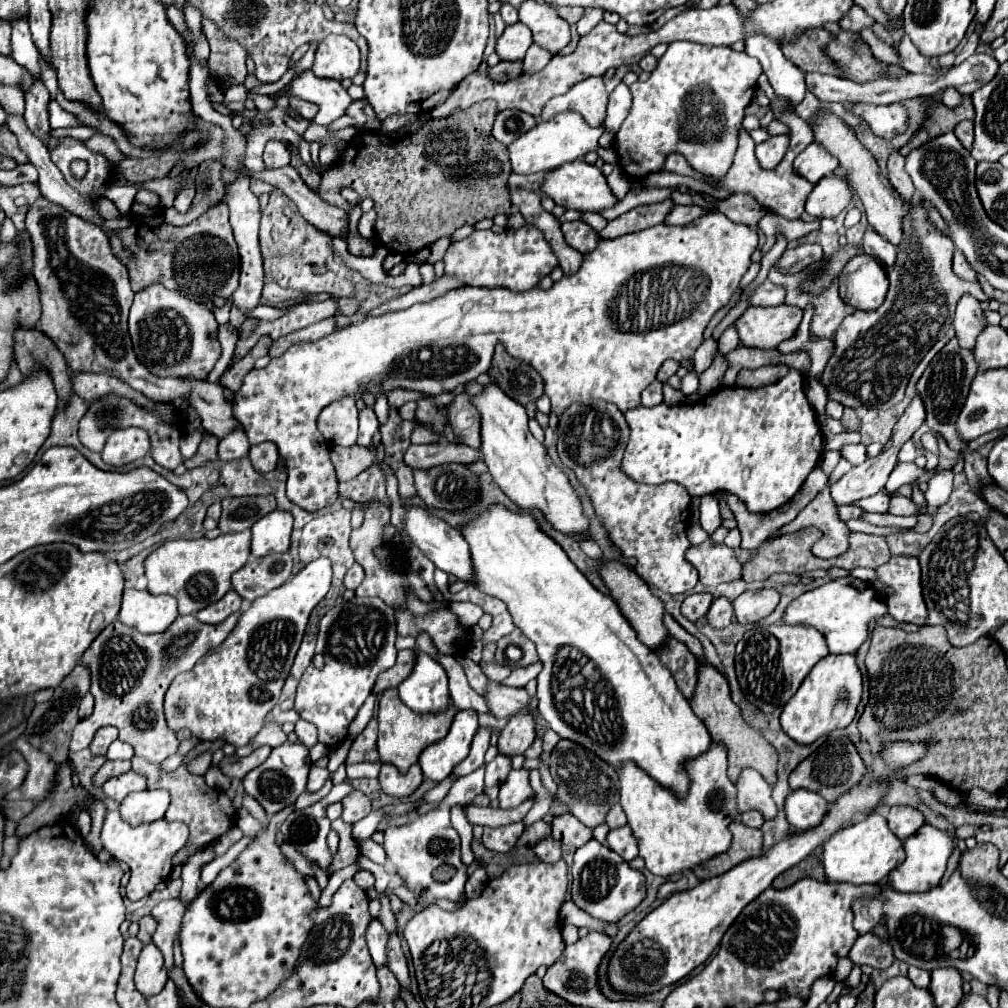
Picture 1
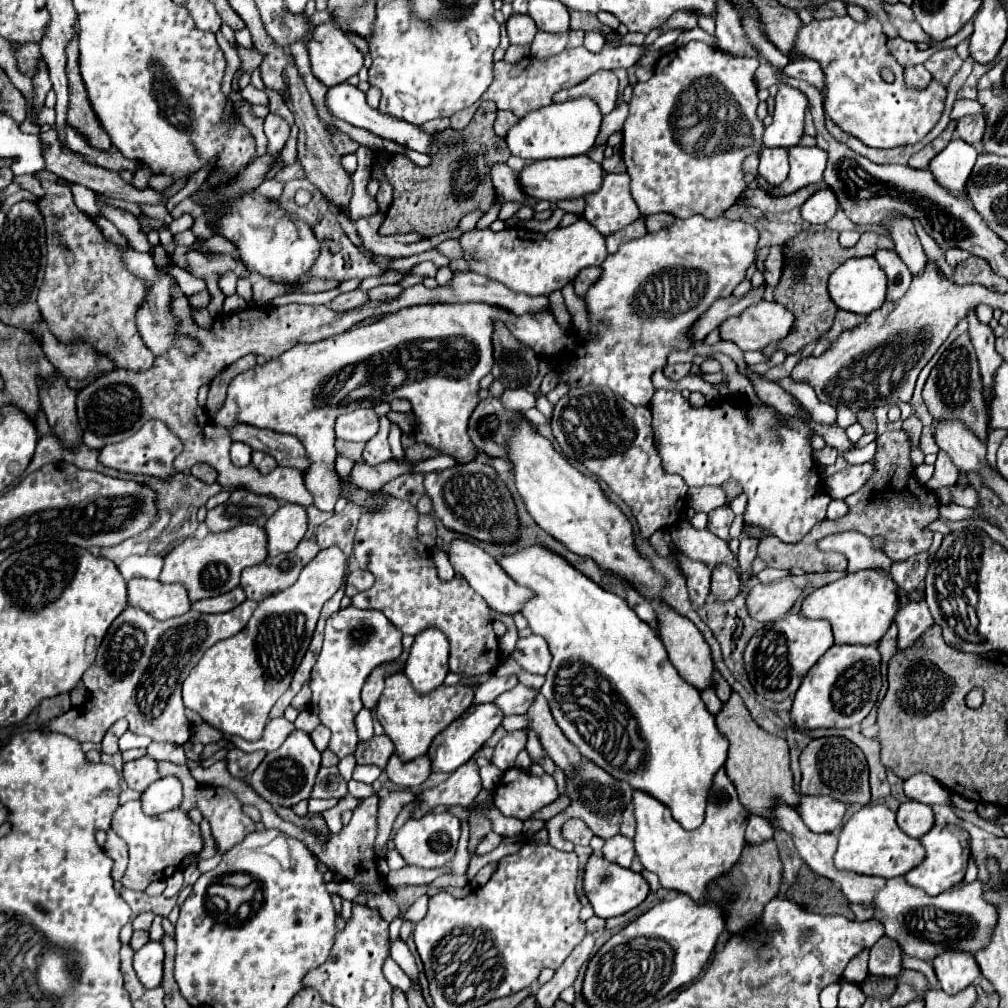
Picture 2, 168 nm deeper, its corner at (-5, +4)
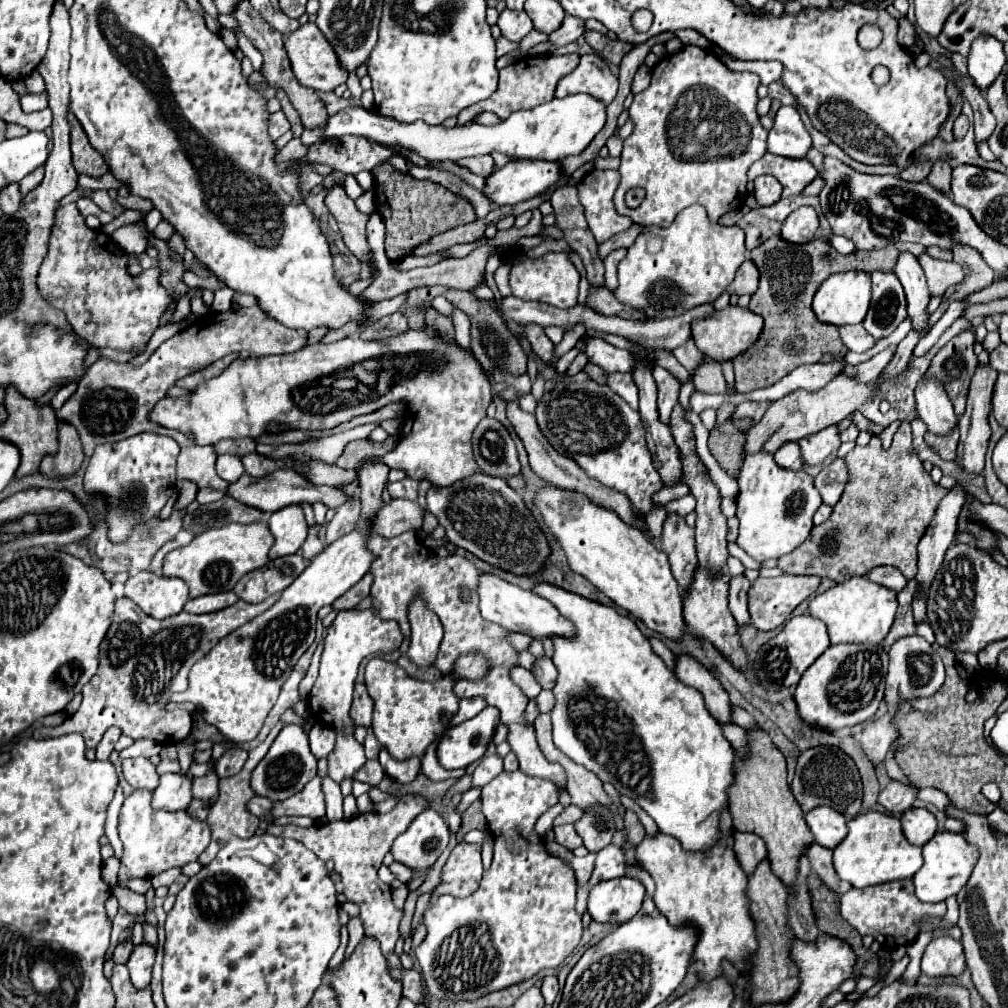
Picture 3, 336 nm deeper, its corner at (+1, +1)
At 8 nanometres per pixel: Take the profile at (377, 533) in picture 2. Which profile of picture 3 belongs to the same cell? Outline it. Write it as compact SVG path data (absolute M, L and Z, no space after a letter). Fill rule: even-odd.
M402 532L394 538L384 538L378 534L368 534L368 550L374 554L374 562L370 564L370 574L374 576L374 584L370 590L372 596L372 608L380 618L396 620L404 638L408 638L410 624L408 624L408 606L414 598L422 598L426 606L436 612L444 626L444 640L440 644L438 658L434 666L446 674L452 676L454 664L458 656L462 654L480 654L490 660L490 670L480 680L466 680L466 678L454 678L454 694L458 698L474 698L482 696L486 702L500 710L500 721L508 726L508 742L512 752L518 756L520 770L528 776L548 778L556 786L564 788L566 776L562 766L548 762L536 742L536 734L532 726L524 726L524 708L528 704L528 698L522 694L522 690L510 680L508 670L518 664L518 652L506 642L508 630L504 630L498 624L492 624L480 616L478 610L478 596L476 596L476 584L478 584L478 570L472 562L468 562L462 556L448 556L438 558L432 550L428 550L422 542L418 542L416 532ZM462 590L470 590L470 600L462 600Z

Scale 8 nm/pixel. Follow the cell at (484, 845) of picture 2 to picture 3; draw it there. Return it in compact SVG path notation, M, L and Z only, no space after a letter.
M460 842L452 850L450 858L446 860L442 868L440 884L434 890L432 904L440 894L452 894L458 898L464 898L472 894L482 878L482 858L480 858L480 846Z

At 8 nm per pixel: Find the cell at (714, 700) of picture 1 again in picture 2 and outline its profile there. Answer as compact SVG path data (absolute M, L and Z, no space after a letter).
M732 693L730 701L724 703L722 711L716 715L716 725L720 733L730 741L730 751L726 759L726 775L734 783L738 791L740 803L752 813L766 817L774 829L778 829L778 823L774 821L772 807L776 803L786 803L790 807L800 805L800 795L794 791L792 771L790 771L790 753L784 739L764 731L758 727L758 723L750 717L750 711L746 709L742 697L738 693Z

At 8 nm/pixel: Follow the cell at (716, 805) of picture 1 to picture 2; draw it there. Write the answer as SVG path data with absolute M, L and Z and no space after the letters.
M720 769L716 773L714 785L708 795L706 819L694 831L682 829L682 825L672 819L668 809L646 793L634 791L632 803L638 823L634 845L636 855L642 859L644 867L660 877L664 889L686 893L694 899L694 903L704 903L708 883L728 873L740 861L740 853L744 849L744 831L750 819L750 813L740 805L738 793L726 771Z

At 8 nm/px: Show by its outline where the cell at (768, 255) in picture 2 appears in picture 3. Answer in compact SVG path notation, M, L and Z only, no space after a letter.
M744 260L744 264L738 268L734 282L728 286L728 292L740 294L754 294L758 290L758 280L760 272L752 260Z

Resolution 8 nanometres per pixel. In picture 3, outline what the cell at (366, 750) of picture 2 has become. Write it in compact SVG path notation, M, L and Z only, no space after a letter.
M366 760L366 764L354 774L354 780L368 782L370 786L376 786L384 778L384 770L378 760Z

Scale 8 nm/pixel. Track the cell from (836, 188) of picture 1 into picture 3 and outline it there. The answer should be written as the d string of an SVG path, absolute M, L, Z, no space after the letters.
M800 206L784 222L780 236L794 244L806 244L808 240L814 240L816 230L818 230L818 212L812 206Z

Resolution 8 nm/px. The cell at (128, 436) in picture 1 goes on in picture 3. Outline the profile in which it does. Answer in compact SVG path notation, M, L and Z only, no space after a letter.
M142 432L114 444L102 444L94 450L86 468L84 486L90 492L104 492L110 504L106 520L110 524L110 540L122 542L130 536L132 526L148 522L156 516L176 486L178 442L156 432Z

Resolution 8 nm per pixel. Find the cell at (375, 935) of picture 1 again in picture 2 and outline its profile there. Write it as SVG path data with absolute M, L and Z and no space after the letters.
M388 957L388 961L384 963L384 975L388 977L388 981L396 987L396 989L400 989L404 995L410 991L410 987L412 987L412 983L410 983L410 979L404 975L404 971L392 961L392 957Z

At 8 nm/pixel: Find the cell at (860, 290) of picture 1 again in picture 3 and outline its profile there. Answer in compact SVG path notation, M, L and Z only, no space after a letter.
M842 272L830 276L818 288L812 310L820 322L834 326L860 324L870 308L870 274Z

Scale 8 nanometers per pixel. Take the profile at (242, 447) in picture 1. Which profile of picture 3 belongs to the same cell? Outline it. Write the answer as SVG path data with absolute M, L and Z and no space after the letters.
M220 454L220 456L218 456L218 462L216 462L216 472L218 472L220 478L224 478L224 480L228 480L228 482L238 480L238 478L244 474L240 456Z

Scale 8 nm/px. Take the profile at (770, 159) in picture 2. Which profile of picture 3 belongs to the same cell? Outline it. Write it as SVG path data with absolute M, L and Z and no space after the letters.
M758 176L758 180L754 180L754 196L760 206L770 206L778 202L780 192L782 192L782 184L778 184L774 176Z

